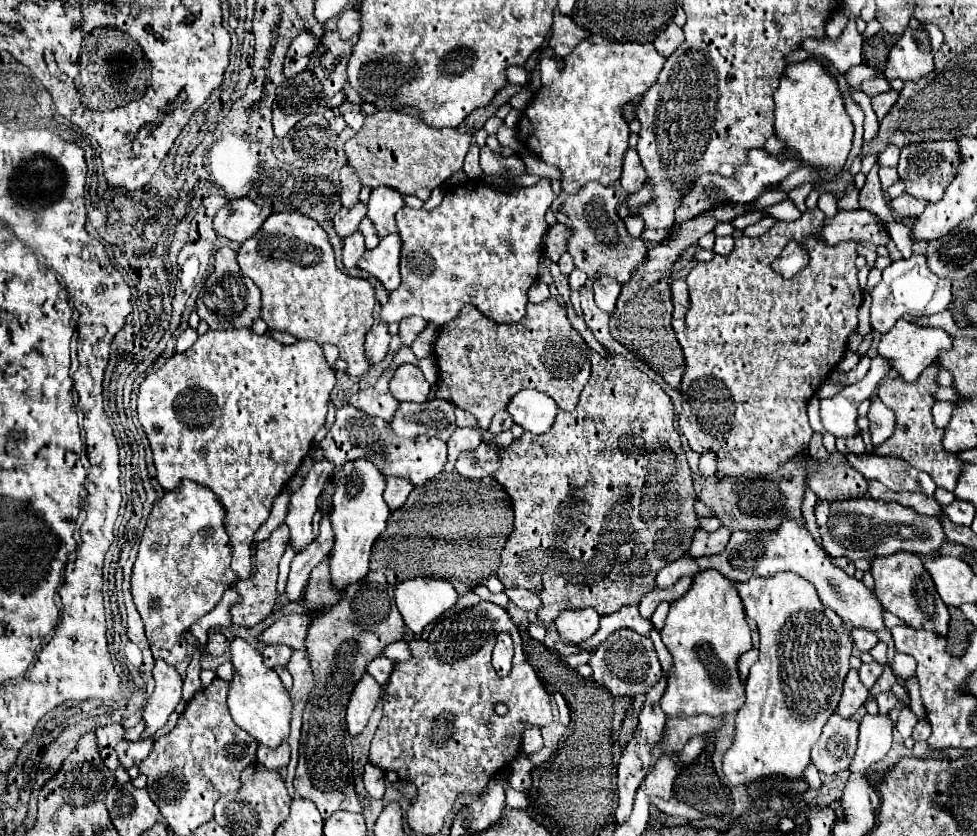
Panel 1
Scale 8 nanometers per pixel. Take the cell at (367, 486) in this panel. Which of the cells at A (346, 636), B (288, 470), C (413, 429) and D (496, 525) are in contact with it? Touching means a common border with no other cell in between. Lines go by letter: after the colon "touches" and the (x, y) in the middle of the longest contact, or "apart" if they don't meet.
A: touches (356, 581)
B: apart
C: apart
D: touches (376, 540)

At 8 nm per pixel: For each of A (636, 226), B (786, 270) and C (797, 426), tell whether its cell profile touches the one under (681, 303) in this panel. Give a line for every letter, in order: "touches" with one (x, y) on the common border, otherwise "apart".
A: apart
B: apart
C: touches (689, 298)

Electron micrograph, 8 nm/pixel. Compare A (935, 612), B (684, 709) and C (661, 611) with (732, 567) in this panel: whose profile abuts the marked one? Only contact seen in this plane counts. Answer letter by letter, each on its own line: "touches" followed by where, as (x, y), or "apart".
A: touches (880, 601)
B: touches (719, 572)
C: apart

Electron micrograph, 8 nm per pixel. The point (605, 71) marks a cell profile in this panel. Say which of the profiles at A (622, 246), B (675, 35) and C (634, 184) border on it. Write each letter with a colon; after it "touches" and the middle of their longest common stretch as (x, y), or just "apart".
A: touches (585, 184)
B: touches (658, 50)
C: touches (621, 166)

